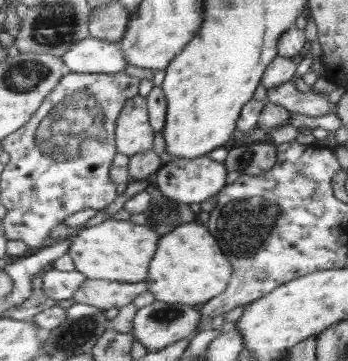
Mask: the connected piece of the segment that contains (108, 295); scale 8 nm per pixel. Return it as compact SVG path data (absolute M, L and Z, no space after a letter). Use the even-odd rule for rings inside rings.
M86 279L72 297L75 303L108 310L112 307L121 308L133 303L138 295L149 291L145 280L136 283L116 282L99 279Z

